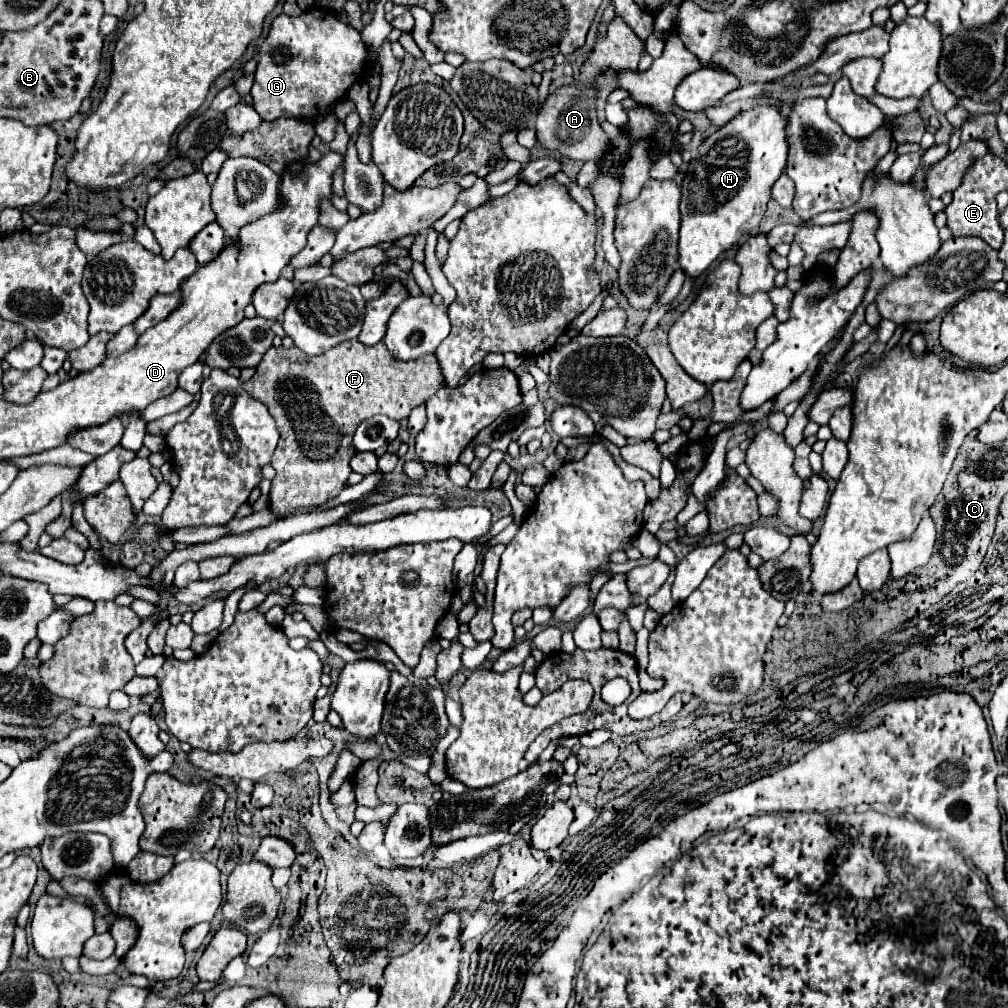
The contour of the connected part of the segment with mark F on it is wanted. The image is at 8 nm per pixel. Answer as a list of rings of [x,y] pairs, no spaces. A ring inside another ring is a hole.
[[[349,339],[333,347],[331,353],[323,353],[321,357],[305,357],[297,347],[271,347],[257,365],[255,375],[243,383],[243,389],[251,397],[267,405],[279,429],[279,445],[271,459],[277,475],[271,481],[269,509],[275,515],[287,515],[295,511],[295,507],[313,507],[333,501],[347,487],[347,479],[353,473],[349,461],[357,453],[353,449],[353,433],[357,425],[377,413],[401,421],[409,417],[413,407],[427,403],[443,385],[445,381],[435,355],[401,363],[391,357],[383,341],[367,347],[357,339]]]

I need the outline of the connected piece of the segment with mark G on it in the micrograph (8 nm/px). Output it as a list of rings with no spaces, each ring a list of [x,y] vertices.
[[[311,7],[301,17],[281,13],[271,23],[269,35],[259,47],[259,63],[251,87],[253,107],[263,121],[325,115],[329,107],[365,75],[365,55],[367,47],[359,31],[339,21],[331,9]]]

